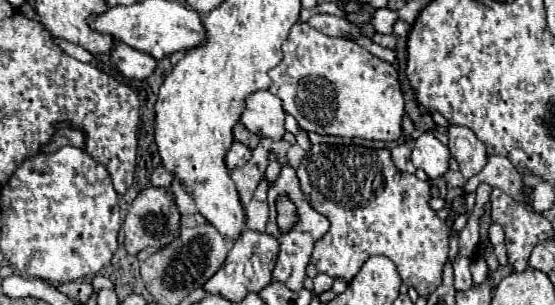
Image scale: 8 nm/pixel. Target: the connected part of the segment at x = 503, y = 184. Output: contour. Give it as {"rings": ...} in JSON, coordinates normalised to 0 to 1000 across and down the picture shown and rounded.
{"rings":[[[883,508],[876,548],[872,548],[861,574],[847,580],[847,587],[836,600],[836,613],[832,613],[832,620],[836,620],[836,639],[850,633],[868,593],[883,600],[886,613],[905,620],[905,626],[908,626],[912,639],[919,639],[926,659],[941,666],[951,692],[959,692],[955,652],[951,652],[951,639],[948,639],[948,626],[944,626],[948,607],[944,607],[944,593],[941,593],[941,574],[933,567],[933,554],[930,554],[912,515]]]}

